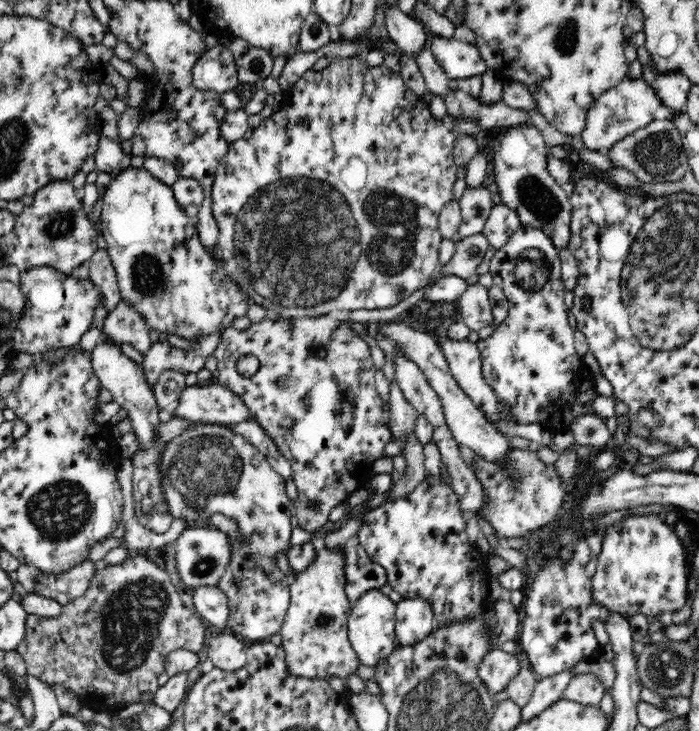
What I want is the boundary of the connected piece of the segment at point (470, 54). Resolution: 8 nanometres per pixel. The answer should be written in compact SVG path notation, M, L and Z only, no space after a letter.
M431 36L429 47L450 79L481 76L489 71L488 63L475 42L458 42L454 38L446 40L440 36Z

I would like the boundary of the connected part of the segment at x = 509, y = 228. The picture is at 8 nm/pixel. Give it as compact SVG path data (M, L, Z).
M504 203L493 206L488 220L483 228L489 244L496 249L502 249L511 234L521 225L520 215L516 210L506 206Z

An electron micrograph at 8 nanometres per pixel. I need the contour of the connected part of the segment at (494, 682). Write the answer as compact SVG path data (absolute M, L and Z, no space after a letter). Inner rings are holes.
M498 648L486 653L477 664L476 676L490 694L498 694L505 690L506 684L516 674L520 665L513 655Z

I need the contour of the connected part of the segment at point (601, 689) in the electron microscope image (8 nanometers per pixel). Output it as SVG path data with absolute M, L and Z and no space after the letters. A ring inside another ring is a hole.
M592 673L575 674L565 691L565 698L582 706L600 708L600 702L606 696L606 686Z

